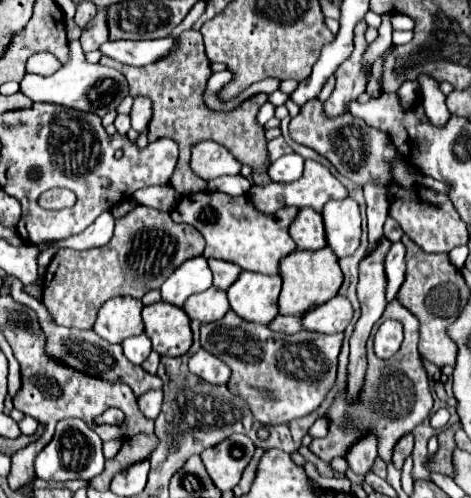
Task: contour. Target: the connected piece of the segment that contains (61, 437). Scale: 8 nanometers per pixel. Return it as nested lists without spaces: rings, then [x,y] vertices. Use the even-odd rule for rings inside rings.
[[[65,418],[57,424],[53,440],[35,458],[35,476],[45,482],[67,482],[73,478],[91,480],[103,472],[101,438],[77,418]]]

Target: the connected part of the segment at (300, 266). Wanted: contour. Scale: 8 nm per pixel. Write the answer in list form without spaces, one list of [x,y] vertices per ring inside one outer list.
[[[321,248],[315,252],[295,250],[293,254],[289,254],[289,258],[285,256],[285,260],[281,260],[279,274],[283,278],[283,288],[279,296],[279,314],[291,314],[291,316],[303,316],[309,310],[325,304],[327,300],[337,296],[343,284],[343,272],[339,268],[339,260],[329,248]]]

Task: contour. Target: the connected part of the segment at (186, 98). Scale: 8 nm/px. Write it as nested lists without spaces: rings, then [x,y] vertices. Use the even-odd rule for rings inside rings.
[[[185,30],[177,40],[179,40],[179,48],[173,56],[167,56],[165,60],[159,60],[157,64],[149,64],[143,68],[119,64],[107,56],[101,58],[101,64],[113,66],[115,70],[123,72],[123,76],[129,82],[129,96],[143,94],[151,100],[153,118],[149,122],[149,142],[153,142],[157,138],[171,138],[179,144],[179,160],[177,160],[177,170],[171,176],[171,186],[179,194],[203,192],[203,190],[183,190],[183,176],[187,174],[187,166],[191,160],[191,148],[199,140],[213,140],[213,142],[227,146],[241,164],[249,164],[253,168],[255,184],[269,184],[271,178],[269,178],[267,166],[265,166],[265,162],[267,162],[265,130],[255,122],[255,114],[267,102],[267,94],[253,96],[249,102],[241,104],[239,108],[235,108],[233,112],[229,112],[225,116],[211,112],[209,108],[205,108],[203,98],[201,98],[205,80],[211,76],[209,58],[205,56],[205,48],[203,48],[203,36],[199,30]]]

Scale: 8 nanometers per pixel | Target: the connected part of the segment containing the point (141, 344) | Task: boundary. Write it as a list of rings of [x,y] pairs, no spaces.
[[[145,334],[131,336],[129,340],[123,340],[121,346],[123,346],[123,352],[125,352],[127,360],[131,360],[133,364],[143,364],[143,360],[151,352],[151,340]]]

